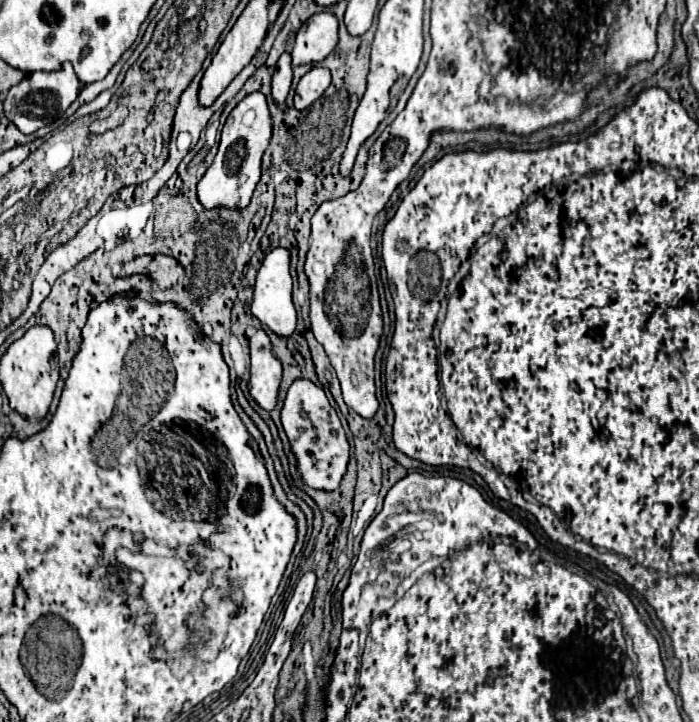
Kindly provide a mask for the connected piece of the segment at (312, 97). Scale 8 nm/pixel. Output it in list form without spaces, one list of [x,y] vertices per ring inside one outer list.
[[[312,67],[298,81],[296,95],[294,95],[294,107],[298,111],[310,107],[314,101],[318,101],[324,95],[328,85],[330,85],[330,71],[326,67]]]

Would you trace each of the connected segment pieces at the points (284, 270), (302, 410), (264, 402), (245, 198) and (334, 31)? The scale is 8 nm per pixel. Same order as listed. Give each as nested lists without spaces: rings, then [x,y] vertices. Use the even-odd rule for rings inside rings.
[[[276,247],[266,255],[254,285],[252,315],[260,319],[270,331],[278,337],[290,337],[296,331],[296,309],[292,305],[292,279],[290,279],[290,253],[282,247]]]
[[[296,379],[288,389],[280,417],[302,481],[308,487],[326,493],[338,489],[348,467],[350,445],[334,407],[328,403],[324,389],[316,387],[312,381]]]
[[[258,329],[254,335],[250,335],[250,395],[252,399],[266,411],[272,411],[276,407],[278,387],[282,379],[282,365],[272,355],[270,339],[268,335]]]
[[[250,93],[228,115],[222,129],[218,153],[208,171],[204,173],[204,177],[198,181],[198,201],[206,209],[248,207],[252,191],[260,181],[260,157],[268,147],[270,135],[272,135],[272,119],[268,113],[266,97],[262,93]]]
[[[328,13],[312,15],[296,33],[296,43],[292,47],[292,67],[306,63],[324,61],[338,43],[338,19]]]

